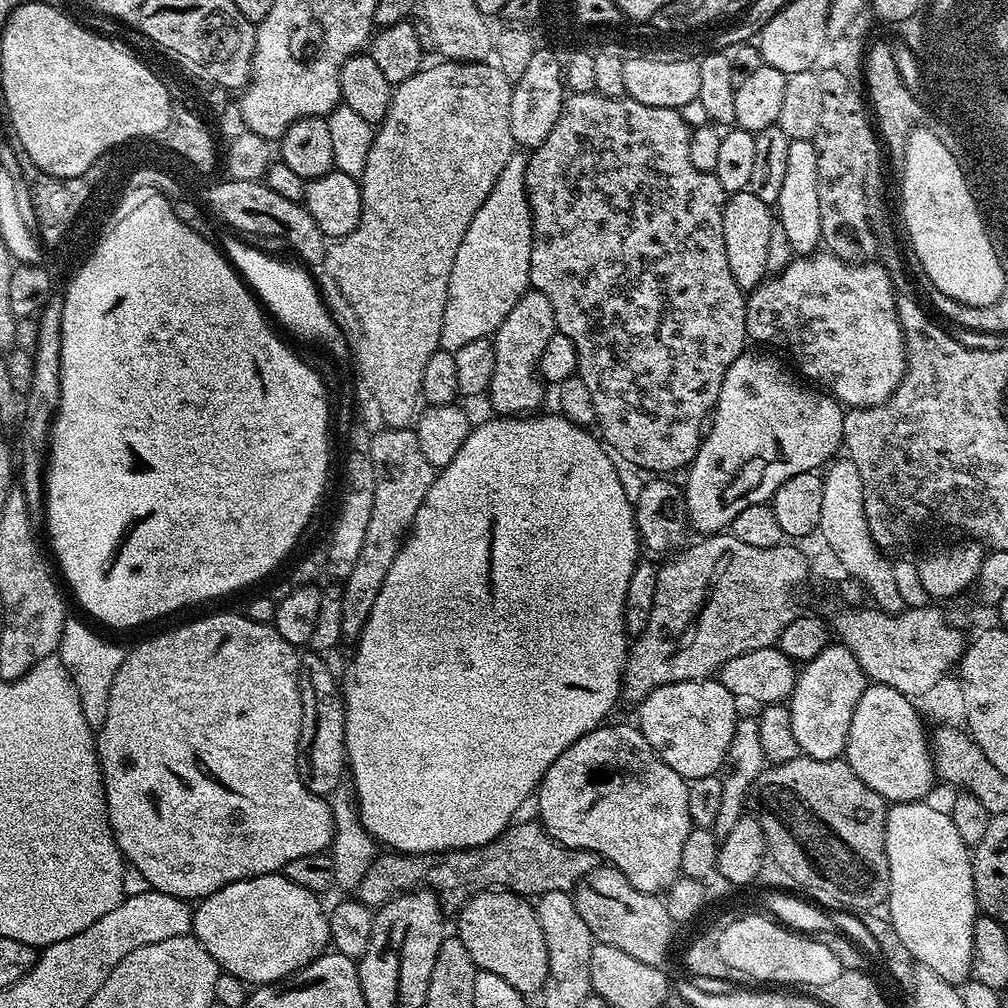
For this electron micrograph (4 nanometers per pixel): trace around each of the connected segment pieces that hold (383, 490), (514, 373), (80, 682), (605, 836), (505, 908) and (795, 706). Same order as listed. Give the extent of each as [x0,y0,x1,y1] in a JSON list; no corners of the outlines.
[[342,426,438,638],[486,290,556,416],[60,619,126,730],[534,723,694,894],[455,890,548,994],[787,642,869,760]]

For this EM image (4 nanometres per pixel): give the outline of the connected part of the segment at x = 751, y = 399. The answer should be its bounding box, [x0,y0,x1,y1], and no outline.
[686,354,845,533]

